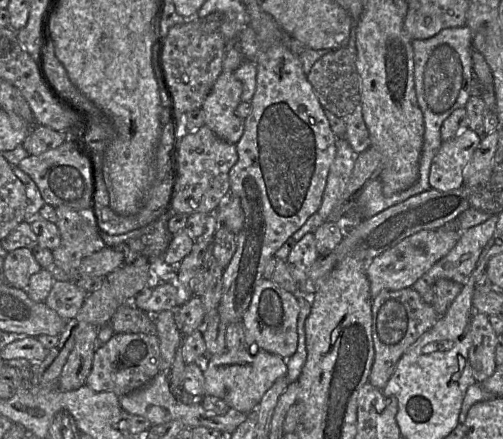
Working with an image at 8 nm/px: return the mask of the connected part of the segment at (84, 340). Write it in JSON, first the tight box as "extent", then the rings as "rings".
{"extent":[58,324,100,391],"rings":[[[87,324],[76,335],[75,343],[63,367],[58,387],[63,391],[77,390],[86,384],[97,350],[97,334],[100,328]]]}

